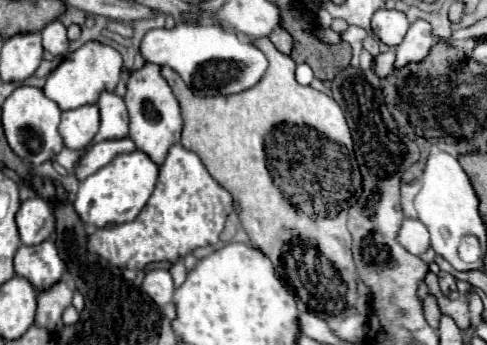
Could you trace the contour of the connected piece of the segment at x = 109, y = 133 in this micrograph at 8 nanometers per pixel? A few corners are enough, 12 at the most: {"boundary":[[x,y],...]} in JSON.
{"boundary":[[104,91],[98,99],[98,141],[128,135],[128,111],[122,97]]}

